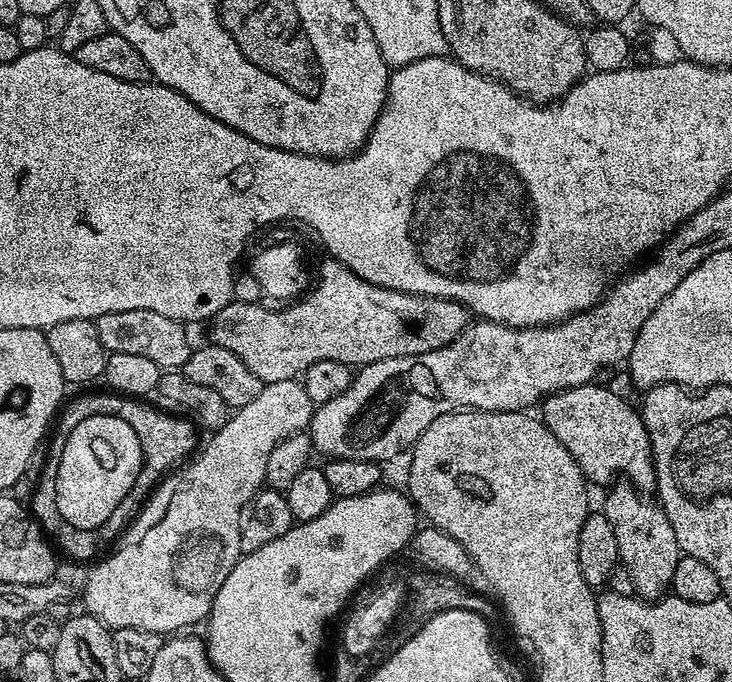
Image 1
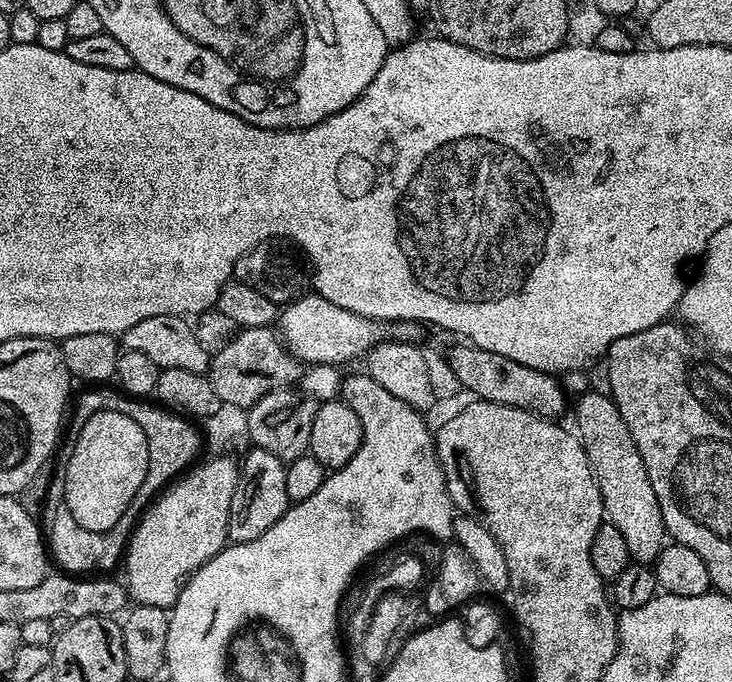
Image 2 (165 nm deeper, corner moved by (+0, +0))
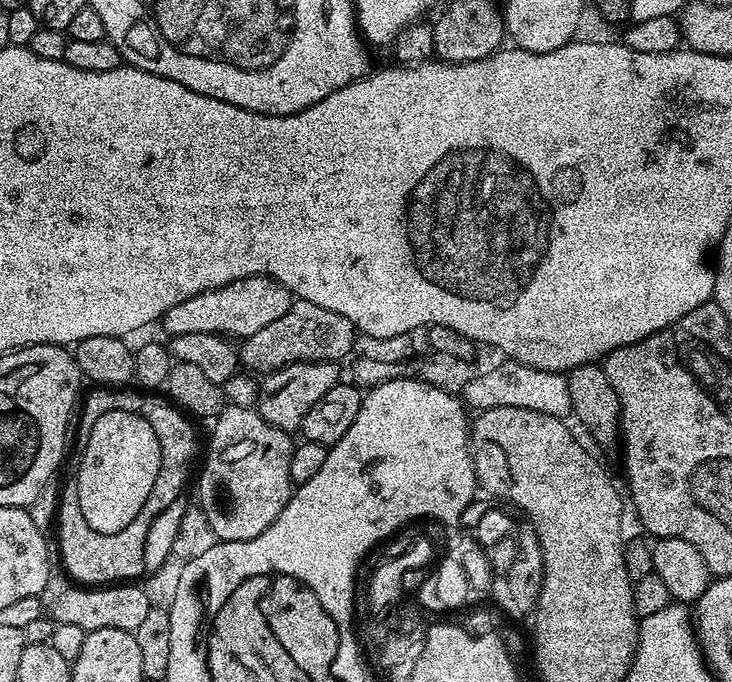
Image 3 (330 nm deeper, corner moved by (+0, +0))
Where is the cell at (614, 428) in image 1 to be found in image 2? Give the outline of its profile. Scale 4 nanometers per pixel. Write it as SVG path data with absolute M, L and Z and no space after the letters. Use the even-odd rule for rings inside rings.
M456 342L446 359L450 370L458 377L461 389L477 400L489 400L502 406L514 406L535 416L545 418L560 418L564 412L566 393L564 385L551 372L534 370L530 366L522 366L514 362L514 358L502 358L502 354L494 354L490 350L482 350L467 342Z

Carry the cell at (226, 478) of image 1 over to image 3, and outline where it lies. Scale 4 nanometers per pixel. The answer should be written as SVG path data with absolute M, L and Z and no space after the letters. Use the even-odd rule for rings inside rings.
M481 344L477 347L475 356L470 360L447 356L447 353L431 351L429 356L417 356L404 361L381 362L376 361L370 354L364 357L352 368L351 383L361 390L377 388L384 382L403 379L421 379L435 386L435 388L446 389L448 392L457 394L463 393L467 382L472 382L475 378L482 378L491 371L498 370L503 362L509 360L508 355L503 353L503 349L498 346Z

